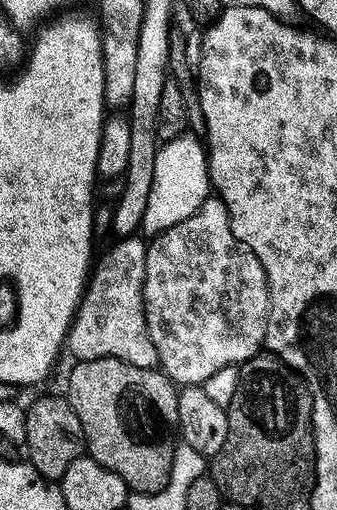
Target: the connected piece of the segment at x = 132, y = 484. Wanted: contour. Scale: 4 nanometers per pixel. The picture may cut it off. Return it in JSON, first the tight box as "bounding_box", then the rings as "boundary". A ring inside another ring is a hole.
{"bounding_box":[67,357,179,493],"boundary":[[[96,357],[90,361],[77,361],[74,369],[69,373],[69,390],[67,396],[71,407],[75,411],[75,415],[79,415],[79,423],[83,427],[83,435],[85,436],[85,447],[88,456],[94,457],[96,461],[103,467],[107,467],[107,471],[115,471],[115,475],[119,475],[119,479],[123,479],[123,483],[132,492],[135,493],[158,493],[167,482],[171,475],[171,467],[175,459],[175,451],[179,442],[179,434],[177,432],[177,395],[178,386],[169,376],[160,368],[144,369],[143,367],[135,367],[131,363],[123,363],[114,357]]]}

